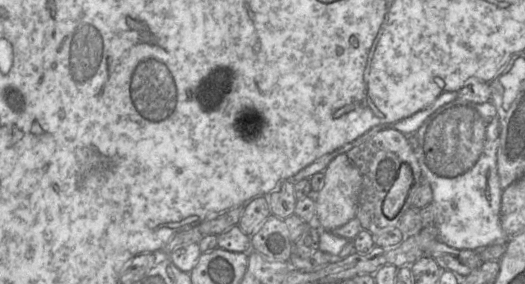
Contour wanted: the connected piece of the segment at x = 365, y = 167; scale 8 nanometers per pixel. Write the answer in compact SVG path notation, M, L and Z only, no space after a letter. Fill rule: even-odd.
M385 129L376 133L362 144L353 147L346 155L359 169L362 176L362 185L356 212L356 218L360 221L362 228L370 232L373 236L394 229L395 227L397 228L399 220L404 213L412 207L416 192L420 187L421 177L423 176L421 167L412 148L411 137L407 137L394 129ZM402 163L407 163L411 167L413 183L398 214L393 217L387 217L383 214L382 206L388 191L398 175L398 170Z

